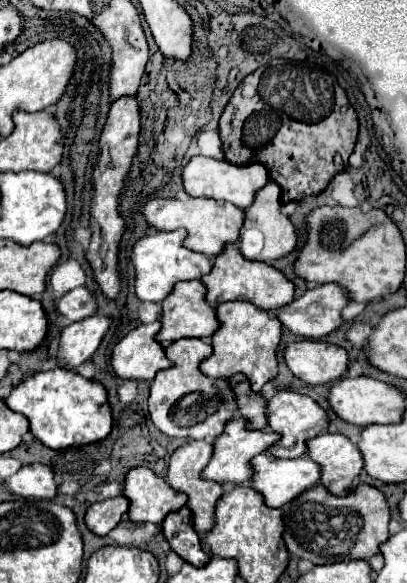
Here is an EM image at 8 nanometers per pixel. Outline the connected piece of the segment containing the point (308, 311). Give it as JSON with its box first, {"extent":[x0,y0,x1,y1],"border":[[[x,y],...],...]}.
{"extent":[274,284,352,338],"border":[[[322,284],[320,288],[314,288],[314,290],[308,290],[304,292],[302,296],[298,296],[296,300],[292,300],[288,306],[280,308],[274,312],[274,316],[280,318],[280,322],[290,328],[294,334],[300,334],[300,336],[306,336],[306,338],[322,338],[322,336],[328,336],[332,334],[334,330],[338,330],[342,324],[344,324],[344,318],[342,318],[342,310],[350,304],[352,300],[346,296],[346,290],[342,286],[336,286],[336,284]]]}

